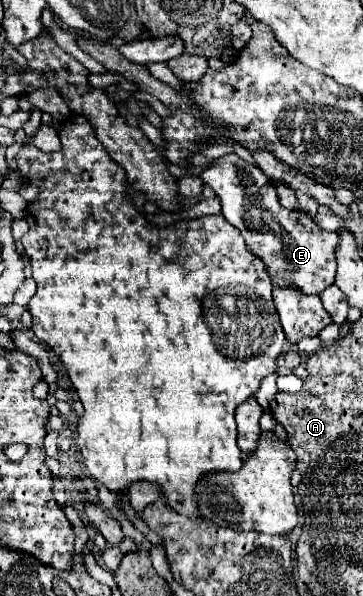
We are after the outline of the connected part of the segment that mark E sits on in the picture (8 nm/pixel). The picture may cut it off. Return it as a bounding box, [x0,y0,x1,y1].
[200,154,338,294]

